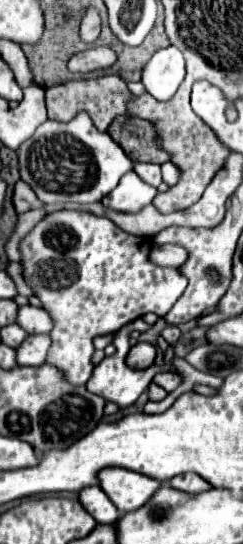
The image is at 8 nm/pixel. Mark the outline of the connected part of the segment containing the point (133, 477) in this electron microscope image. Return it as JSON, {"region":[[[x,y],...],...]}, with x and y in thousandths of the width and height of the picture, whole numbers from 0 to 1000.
{"region":[[[514,860],[416,864],[407,886],[424,904],[449,912],[449,919],[481,930],[498,945],[572,938],[663,897],[663,886]]]}

